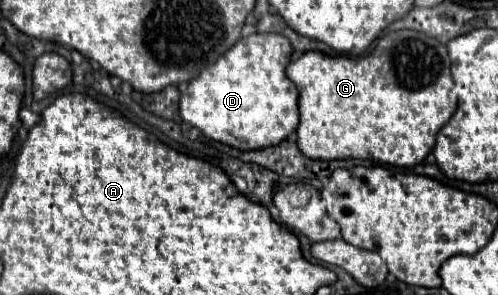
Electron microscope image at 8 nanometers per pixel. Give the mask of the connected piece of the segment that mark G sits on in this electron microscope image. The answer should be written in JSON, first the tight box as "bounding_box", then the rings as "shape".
{"bounding_box":[286,31,458,167],"shape":[[[390,31],[384,37],[380,37],[380,41],[372,49],[372,53],[362,55],[362,57],[328,57],[328,55],[322,55],[316,51],[308,51],[300,59],[292,61],[286,67],[286,75],[298,87],[298,93],[300,93],[300,99],[298,99],[300,123],[296,129],[296,145],[298,145],[298,149],[302,149],[302,153],[306,153],[306,157],[322,159],[322,161],[356,157],[356,159],[372,159],[376,163],[388,163],[388,165],[396,165],[396,167],[414,167],[414,165],[422,163],[426,159],[426,155],[432,151],[436,133],[448,123],[448,119],[456,111],[456,101],[458,101],[456,91],[454,91],[454,81],[450,75],[450,57],[448,57],[446,47],[420,31]]]}

